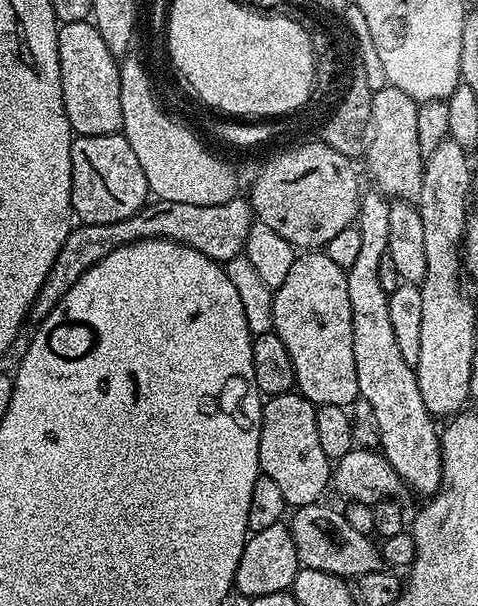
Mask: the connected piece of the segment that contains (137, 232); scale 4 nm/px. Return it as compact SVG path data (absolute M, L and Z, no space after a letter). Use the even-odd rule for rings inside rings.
M242 198L230 200L221 206L193 206L190 202L156 199L148 203L143 211L129 218L121 218L121 222L76 223L69 238L65 238L65 246L61 246L57 258L53 258L53 266L41 290L37 290L37 298L31 307L30 323L38 326L51 313L53 306L57 306L57 302L61 302L61 298L69 294L73 282L77 282L81 274L85 274L85 270L101 262L105 254L113 254L113 250L121 246L138 240L175 240L178 244L205 254L211 260L226 262L244 251L252 223L253 209L247 200Z

